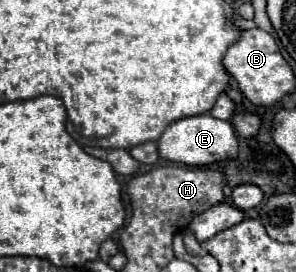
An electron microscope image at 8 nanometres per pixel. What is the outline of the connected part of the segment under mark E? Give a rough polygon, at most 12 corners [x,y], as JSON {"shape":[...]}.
{"shape":[[211,114],[169,124],[161,158],[207,166],[237,158],[233,122]]}

